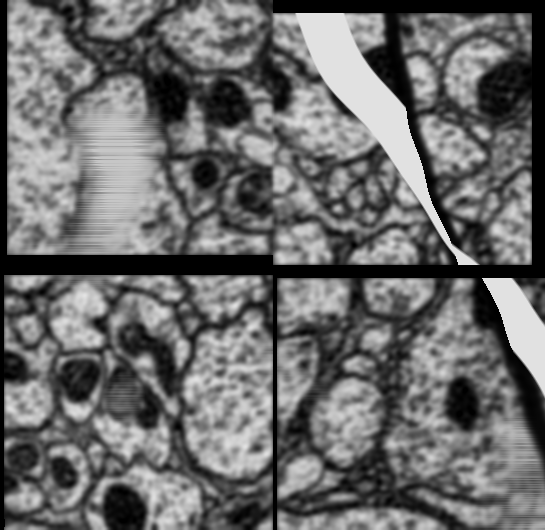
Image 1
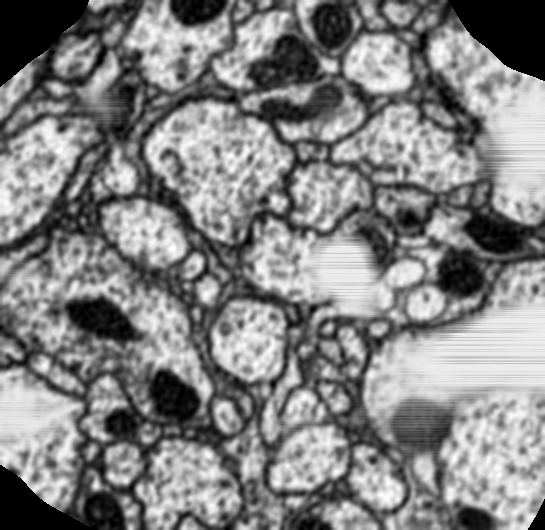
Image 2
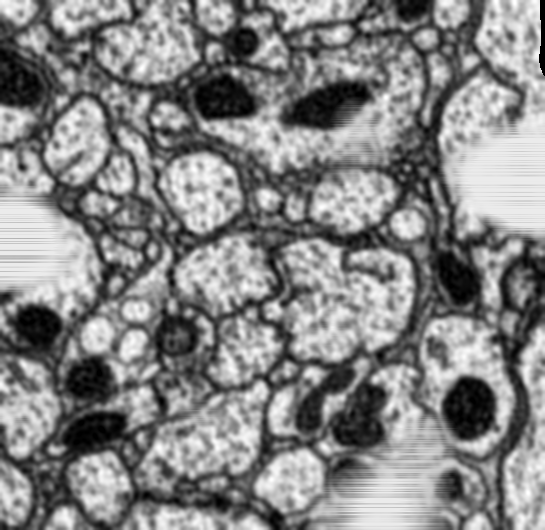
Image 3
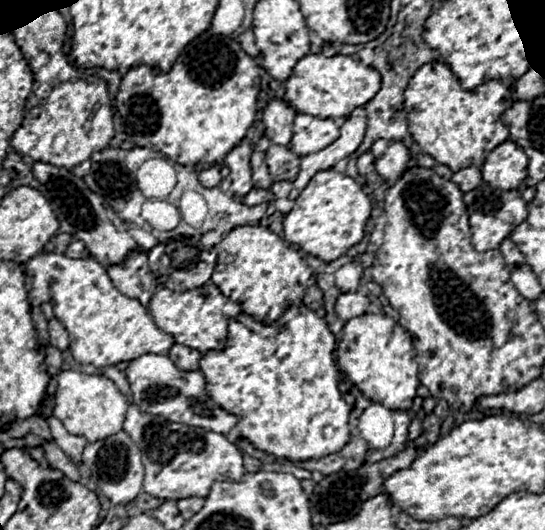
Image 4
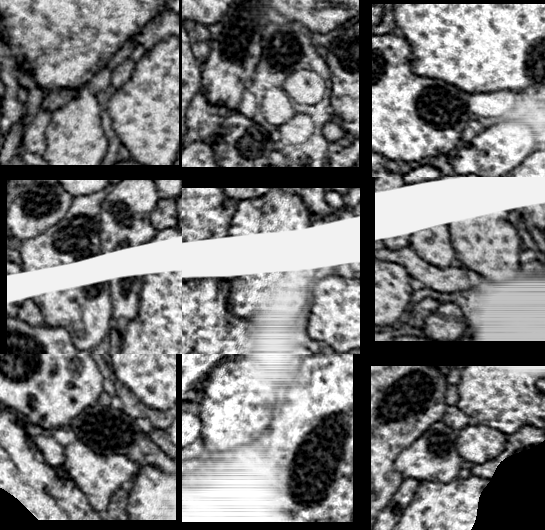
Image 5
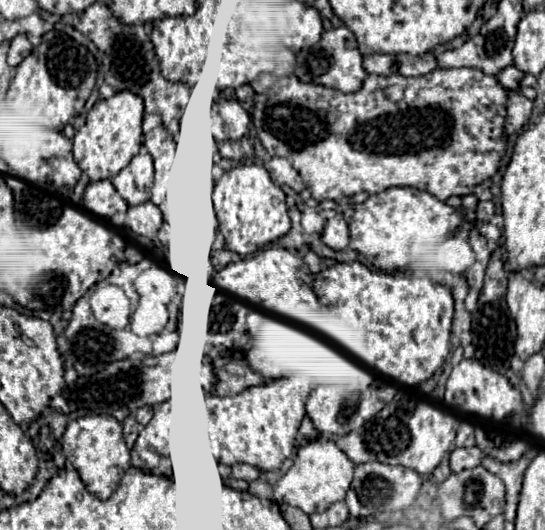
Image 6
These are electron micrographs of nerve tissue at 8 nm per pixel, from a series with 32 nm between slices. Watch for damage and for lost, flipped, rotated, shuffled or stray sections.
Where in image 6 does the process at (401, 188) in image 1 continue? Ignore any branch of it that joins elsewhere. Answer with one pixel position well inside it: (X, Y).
(135, 183)

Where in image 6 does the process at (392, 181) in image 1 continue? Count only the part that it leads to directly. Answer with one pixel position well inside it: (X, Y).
(101, 197)

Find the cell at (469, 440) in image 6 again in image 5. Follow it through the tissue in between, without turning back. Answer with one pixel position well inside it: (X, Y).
(31, 314)

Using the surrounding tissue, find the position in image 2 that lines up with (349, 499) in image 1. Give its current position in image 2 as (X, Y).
(70, 192)

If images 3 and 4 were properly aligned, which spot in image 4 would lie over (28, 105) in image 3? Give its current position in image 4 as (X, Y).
(351, 26)

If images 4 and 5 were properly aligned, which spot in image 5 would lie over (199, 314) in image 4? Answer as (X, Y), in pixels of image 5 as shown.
(202, 212)

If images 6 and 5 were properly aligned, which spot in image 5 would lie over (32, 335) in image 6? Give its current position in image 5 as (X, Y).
(325, 12)

